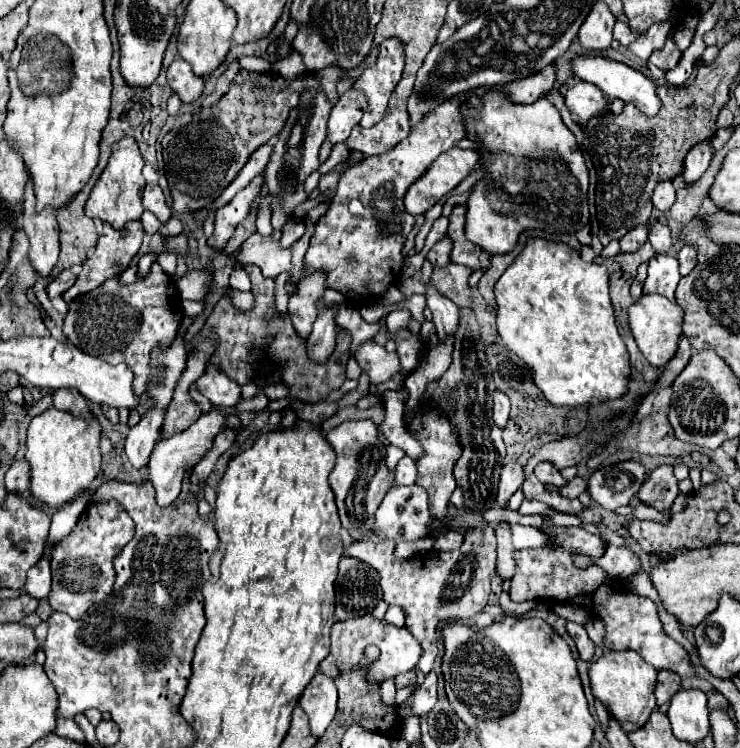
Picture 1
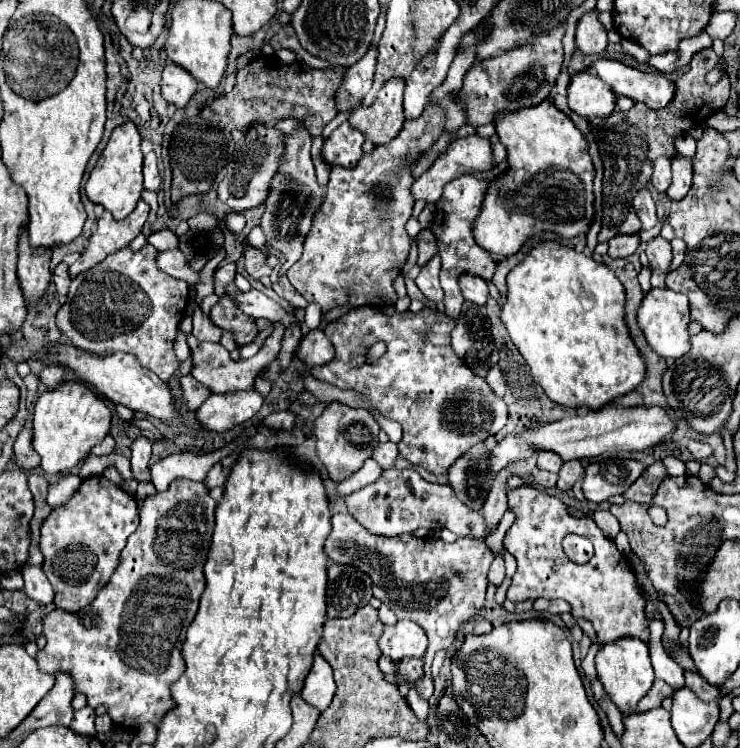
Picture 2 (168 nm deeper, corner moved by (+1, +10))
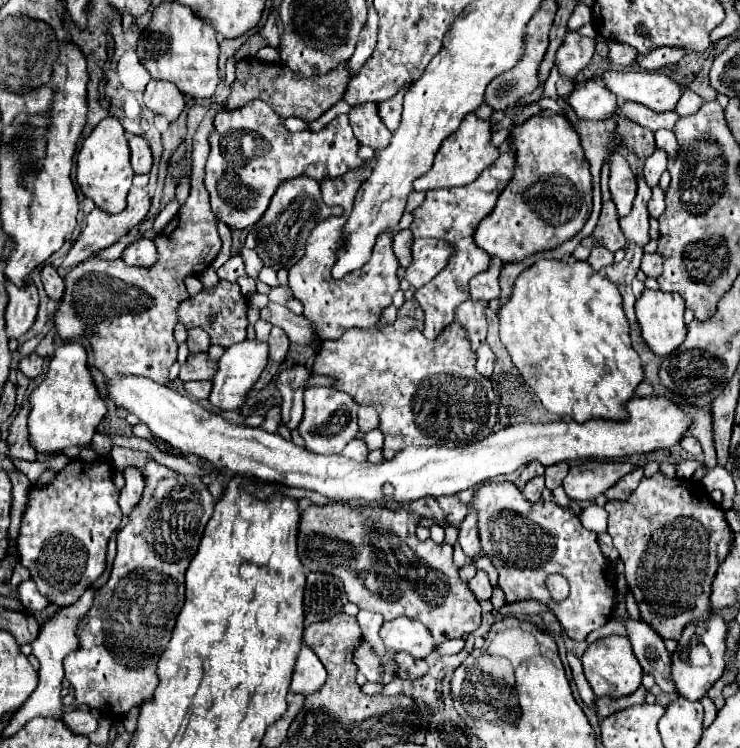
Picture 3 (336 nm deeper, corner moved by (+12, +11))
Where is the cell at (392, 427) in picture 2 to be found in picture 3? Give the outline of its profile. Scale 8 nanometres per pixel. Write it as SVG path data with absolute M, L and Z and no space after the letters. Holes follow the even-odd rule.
M376 428L376 430L368 432L368 434L364 434L364 444L368 446L368 450L382 448L382 444L384 444L384 434L382 434L382 432Z

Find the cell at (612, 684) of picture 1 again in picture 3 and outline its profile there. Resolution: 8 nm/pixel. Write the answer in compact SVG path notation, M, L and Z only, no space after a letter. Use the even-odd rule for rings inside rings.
M606 636L596 640L594 644L588 646L588 650L582 656L582 668L588 684L592 686L594 694L598 698L608 696L608 698L620 698L636 692L642 684L642 668L632 652L630 640L626 636Z

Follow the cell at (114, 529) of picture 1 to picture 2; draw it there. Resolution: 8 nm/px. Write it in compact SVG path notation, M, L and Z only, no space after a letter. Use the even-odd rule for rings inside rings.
M103 475L83 481L81 489L67 505L51 511L41 525L41 553L45 555L43 571L53 585L55 605L63 611L77 613L89 605L109 583L119 565L119 553L125 541L139 525L135 499Z

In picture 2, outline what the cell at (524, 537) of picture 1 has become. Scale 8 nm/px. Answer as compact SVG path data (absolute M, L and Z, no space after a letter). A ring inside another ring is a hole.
M387 469L379 481L347 495L345 503L349 513L373 535L395 537L425 527L431 531L449 529L457 537L487 537L497 529L487 527L485 517L463 505L449 485L429 483L415 469Z

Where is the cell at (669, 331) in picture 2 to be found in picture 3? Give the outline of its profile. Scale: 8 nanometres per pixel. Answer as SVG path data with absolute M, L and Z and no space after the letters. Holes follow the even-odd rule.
M644 290L636 300L636 316L642 328L642 338L658 356L668 356L686 338L684 300L680 294Z

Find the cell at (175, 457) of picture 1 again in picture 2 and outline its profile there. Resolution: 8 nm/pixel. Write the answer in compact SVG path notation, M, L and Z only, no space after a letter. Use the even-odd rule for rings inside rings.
M253 389L245 393L211 395L197 411L197 423L209 433L225 433L249 421L261 409L263 397Z

